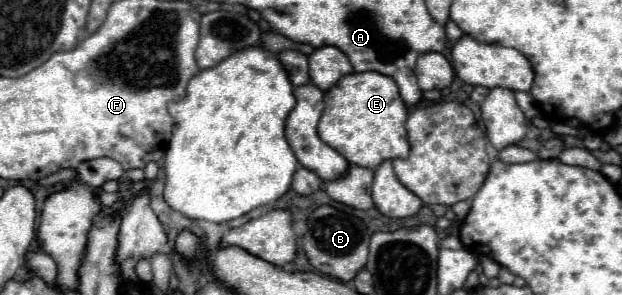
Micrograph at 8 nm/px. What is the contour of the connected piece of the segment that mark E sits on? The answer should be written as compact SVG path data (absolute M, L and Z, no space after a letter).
M378 72L346 74L330 92L324 94L324 114L318 122L318 136L350 164L374 170L384 160L408 156L406 118L406 104L402 102L392 78Z

